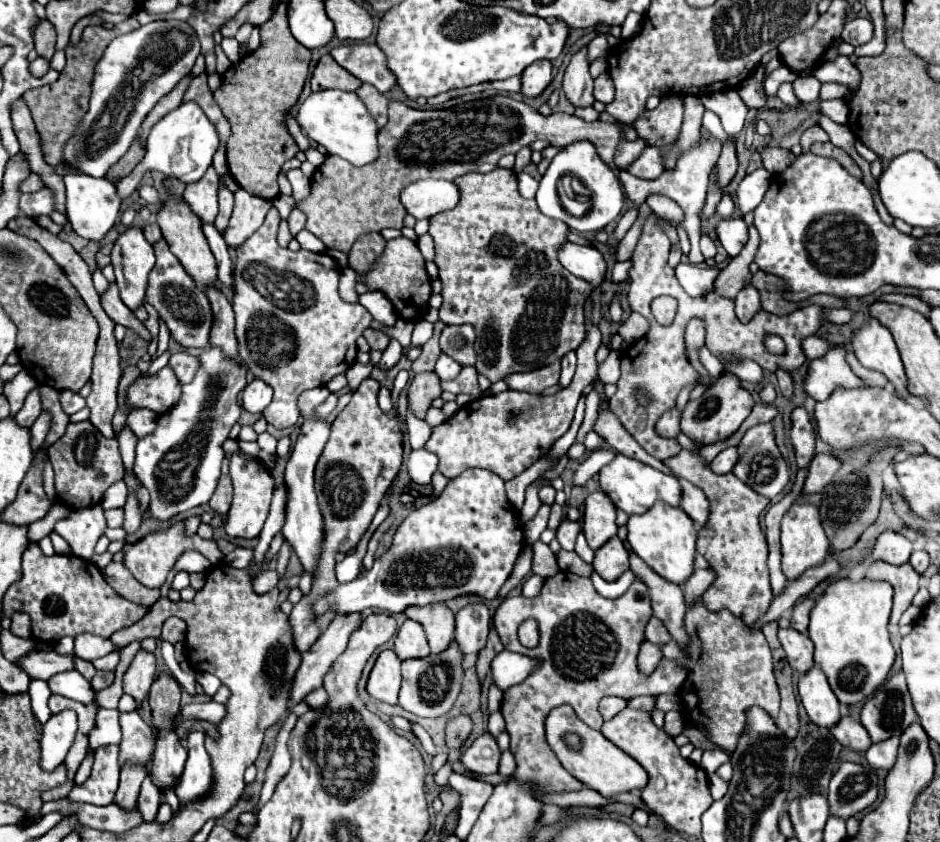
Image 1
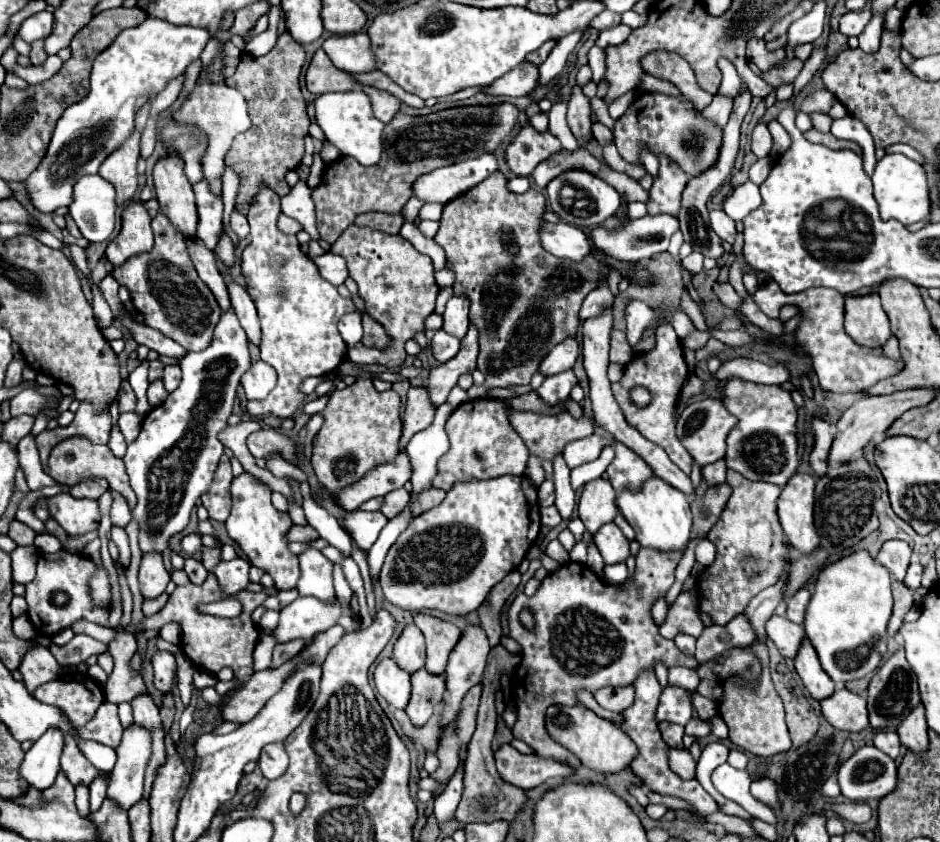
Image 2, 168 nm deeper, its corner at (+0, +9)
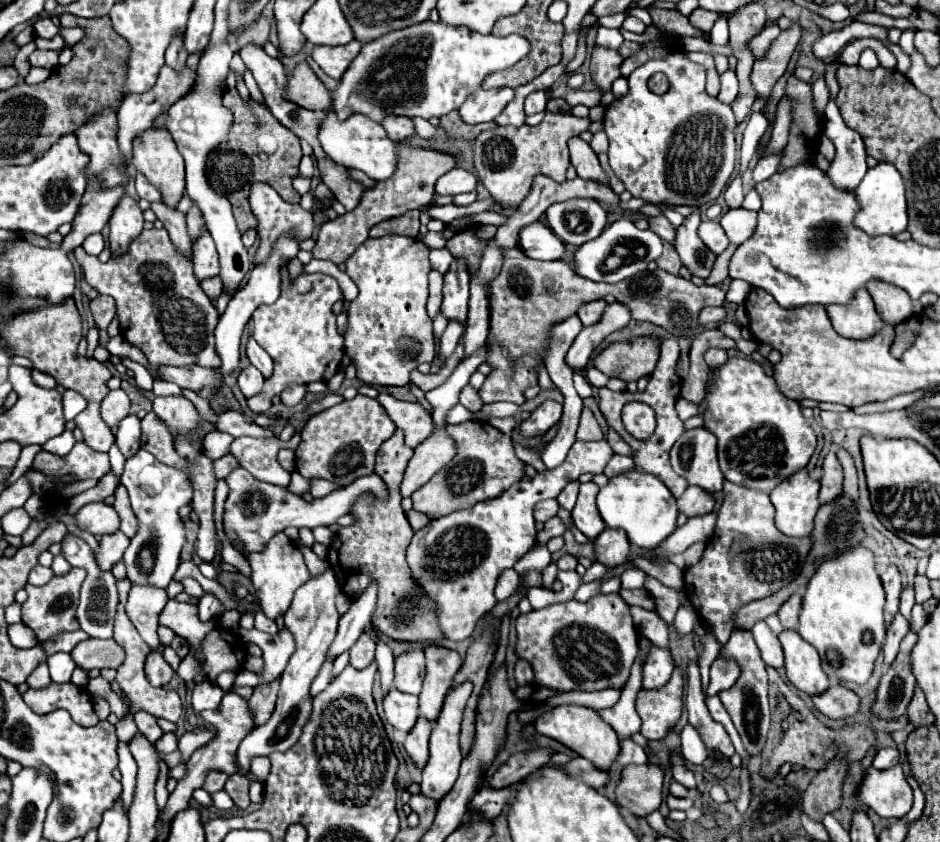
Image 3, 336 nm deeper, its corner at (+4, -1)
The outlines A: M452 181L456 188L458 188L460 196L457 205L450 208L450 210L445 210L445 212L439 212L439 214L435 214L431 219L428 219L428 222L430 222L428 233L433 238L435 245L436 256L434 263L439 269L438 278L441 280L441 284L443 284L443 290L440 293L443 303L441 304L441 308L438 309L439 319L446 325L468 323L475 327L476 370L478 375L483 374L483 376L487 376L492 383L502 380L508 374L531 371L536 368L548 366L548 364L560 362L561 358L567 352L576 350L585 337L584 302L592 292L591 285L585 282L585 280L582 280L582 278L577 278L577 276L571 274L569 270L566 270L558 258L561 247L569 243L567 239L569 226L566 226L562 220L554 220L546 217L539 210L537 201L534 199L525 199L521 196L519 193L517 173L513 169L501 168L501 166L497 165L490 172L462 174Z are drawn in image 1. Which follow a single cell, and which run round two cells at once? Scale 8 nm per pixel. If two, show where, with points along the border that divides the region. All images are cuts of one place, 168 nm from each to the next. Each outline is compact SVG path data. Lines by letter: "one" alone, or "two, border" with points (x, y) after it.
A: one

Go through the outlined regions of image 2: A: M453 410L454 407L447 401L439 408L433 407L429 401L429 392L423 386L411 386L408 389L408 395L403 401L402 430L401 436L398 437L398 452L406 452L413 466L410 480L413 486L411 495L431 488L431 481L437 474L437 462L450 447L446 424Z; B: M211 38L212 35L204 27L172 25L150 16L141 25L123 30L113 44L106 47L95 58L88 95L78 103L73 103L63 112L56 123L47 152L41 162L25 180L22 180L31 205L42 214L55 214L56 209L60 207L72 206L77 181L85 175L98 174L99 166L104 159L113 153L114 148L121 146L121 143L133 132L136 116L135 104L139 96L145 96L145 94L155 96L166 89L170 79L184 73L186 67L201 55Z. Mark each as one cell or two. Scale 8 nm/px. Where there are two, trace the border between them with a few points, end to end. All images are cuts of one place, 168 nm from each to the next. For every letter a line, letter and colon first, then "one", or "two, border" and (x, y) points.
A: two, border (436, 408), (430, 423), (408, 441), (405, 448), (406, 451)
B: one

